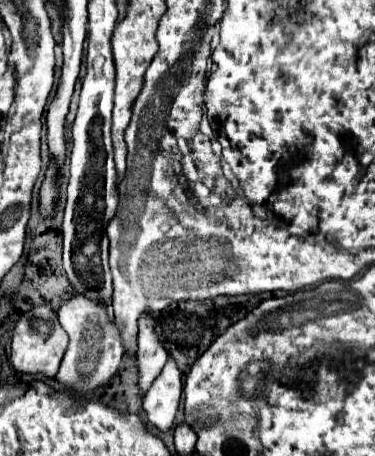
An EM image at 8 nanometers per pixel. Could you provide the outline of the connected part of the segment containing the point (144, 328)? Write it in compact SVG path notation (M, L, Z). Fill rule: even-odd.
M147 314L145 318L139 318L139 338L137 338L137 370L139 370L139 396L145 396L145 392L149 390L151 382L159 376L159 372L163 370L165 362L167 362L167 352L161 346L161 342L157 340L155 332L153 332L153 316Z

